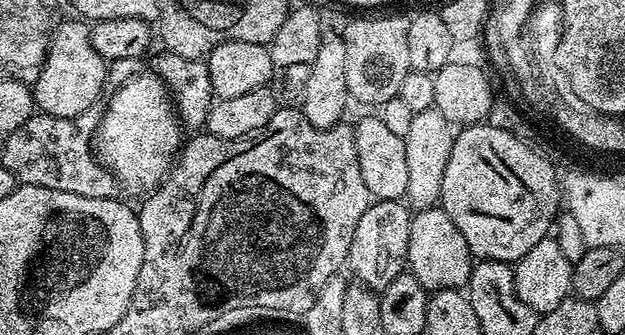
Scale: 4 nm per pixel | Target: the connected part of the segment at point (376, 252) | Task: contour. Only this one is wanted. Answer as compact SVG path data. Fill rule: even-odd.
M376 200L369 204L366 214L358 222L358 230L354 230L354 242L350 242L348 251L347 267L352 267L352 272L357 281L373 290L383 290L398 278L398 274L405 271L408 259L408 243L410 242L410 222L413 213L407 203L399 200Z

